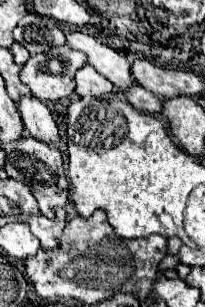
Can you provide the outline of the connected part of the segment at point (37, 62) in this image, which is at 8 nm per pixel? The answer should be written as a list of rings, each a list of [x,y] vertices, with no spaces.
[[[68,45],[52,47],[48,53],[36,53],[20,71],[22,83],[26,83],[32,95],[40,101],[58,101],[74,93],[74,75],[88,63],[82,51],[74,51]]]

